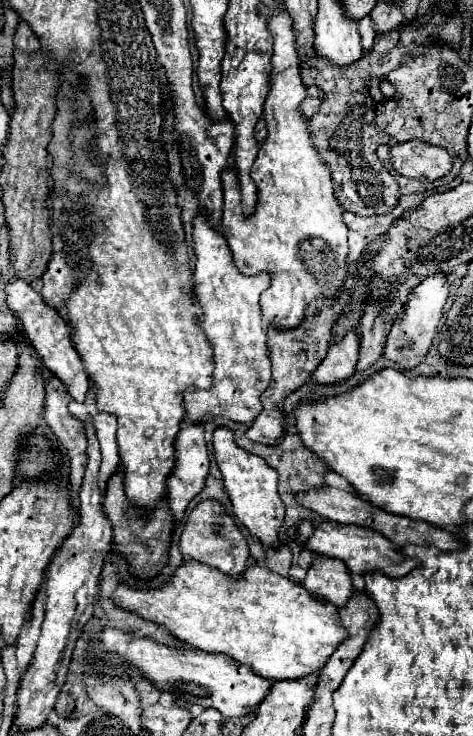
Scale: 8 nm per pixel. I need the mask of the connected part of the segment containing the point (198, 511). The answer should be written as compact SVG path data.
M213 499L201 501L191 511L189 521L185 523L179 547L187 559L195 559L199 563L211 565L231 577L241 577L243 571L247 569L247 561L249 561L247 541L245 541L243 533L237 529L237 525L235 525L233 517L227 513L227 509L219 501L213 501Z

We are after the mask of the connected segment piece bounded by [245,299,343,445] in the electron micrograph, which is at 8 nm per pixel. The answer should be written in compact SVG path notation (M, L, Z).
M321 299L317 313L307 313L305 321L291 331L279 331L279 329L269 329L267 331L267 349L269 349L269 359L271 359L271 383L265 389L265 393L261 395L261 403L263 403L263 411L261 415L251 423L251 427L247 429L247 437L255 443L263 443L263 445L279 445L283 437L283 401L289 393L297 391L303 383L309 381L311 373L319 367L319 363L323 361L323 357L327 355L327 349L331 345L331 327L337 321L337 313L343 309L343 305L339 303L339 299L335 299L331 305L327 305L327 299Z

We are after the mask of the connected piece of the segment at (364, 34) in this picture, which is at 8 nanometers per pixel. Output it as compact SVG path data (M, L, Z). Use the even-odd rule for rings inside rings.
M370 15L359 21L359 33L362 38L363 50L366 52L371 51L375 38L375 30L373 29L373 22L371 21Z

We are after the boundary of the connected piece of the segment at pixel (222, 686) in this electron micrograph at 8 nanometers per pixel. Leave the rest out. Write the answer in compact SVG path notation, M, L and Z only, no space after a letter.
M111 627L103 629L101 643L107 653L117 653L123 659L129 659L133 665L137 665L143 671L143 675L147 675L161 691L173 693L177 699L181 699L183 707L201 705L205 709L217 709L223 717L243 717L253 713L271 689L269 679L253 673L249 665L241 665L235 659L221 653L205 653L193 647L179 651Z

